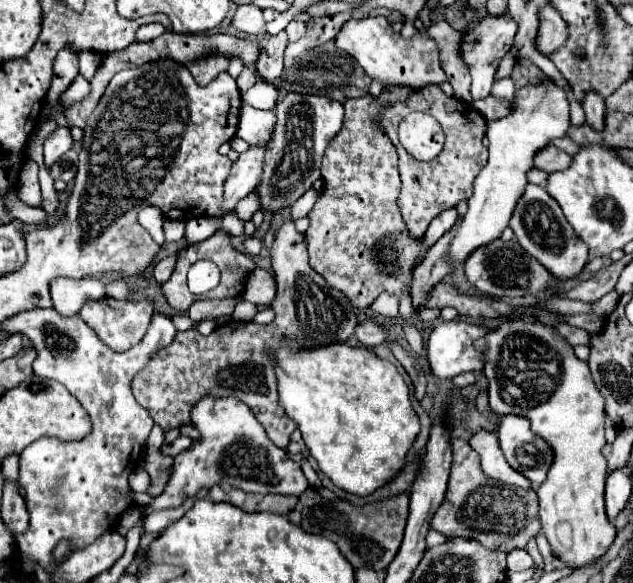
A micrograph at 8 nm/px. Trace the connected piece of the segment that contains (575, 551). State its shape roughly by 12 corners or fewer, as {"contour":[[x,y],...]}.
{"contour":[[555,327],[475,341],[489,403],[553,447],[537,489],[551,551],[599,559],[605,399]]}

